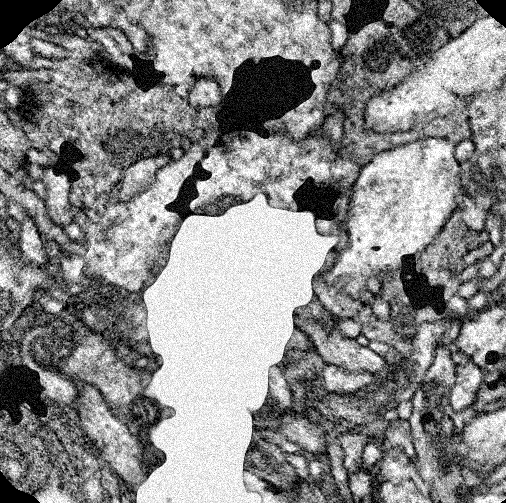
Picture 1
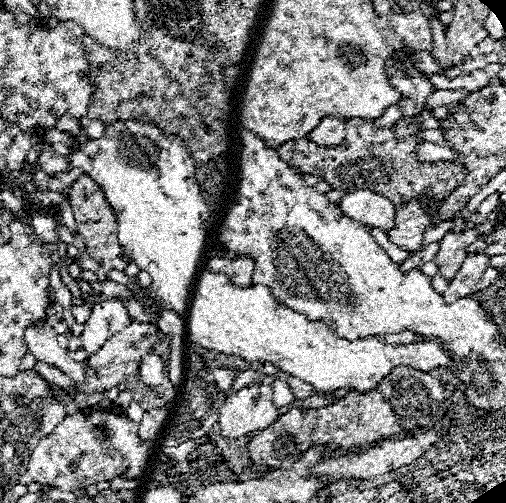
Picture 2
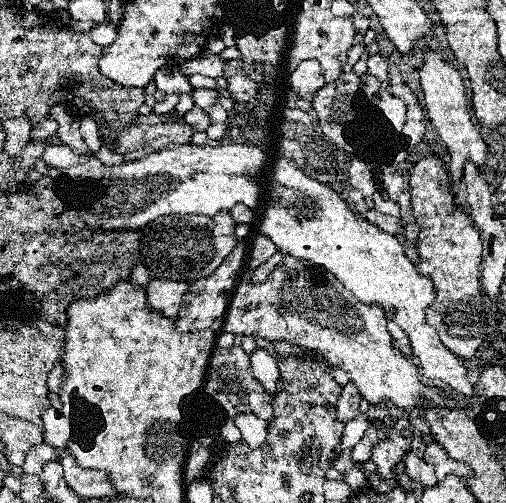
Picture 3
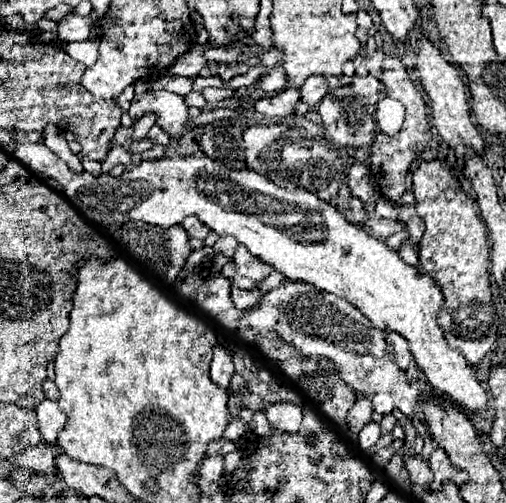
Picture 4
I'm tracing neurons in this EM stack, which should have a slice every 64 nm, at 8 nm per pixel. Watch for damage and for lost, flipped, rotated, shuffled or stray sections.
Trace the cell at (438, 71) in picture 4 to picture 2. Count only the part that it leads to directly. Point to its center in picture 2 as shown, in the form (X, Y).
(278, 492)

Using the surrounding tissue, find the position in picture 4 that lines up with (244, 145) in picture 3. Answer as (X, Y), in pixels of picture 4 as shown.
(201, 150)

